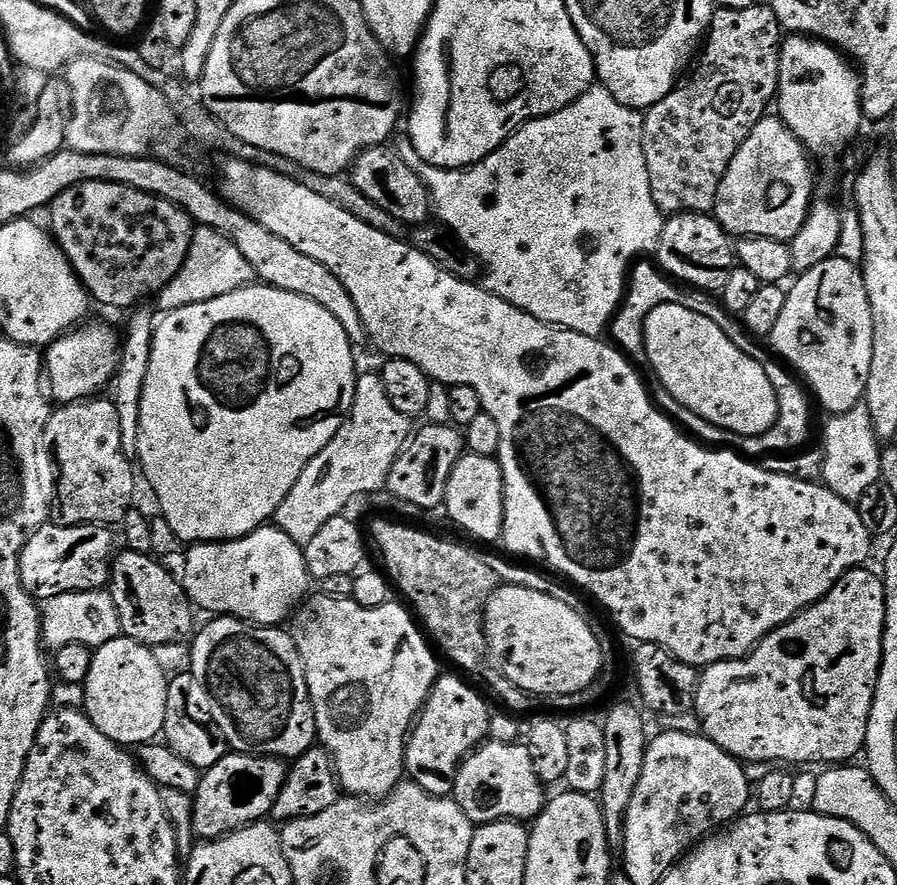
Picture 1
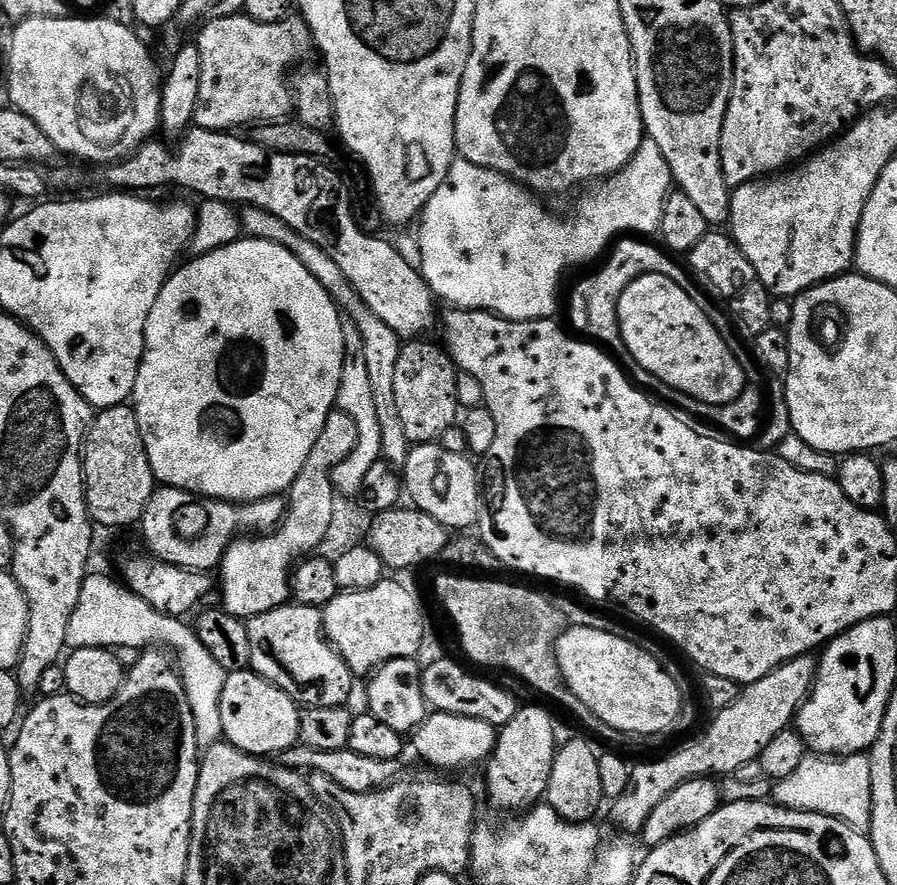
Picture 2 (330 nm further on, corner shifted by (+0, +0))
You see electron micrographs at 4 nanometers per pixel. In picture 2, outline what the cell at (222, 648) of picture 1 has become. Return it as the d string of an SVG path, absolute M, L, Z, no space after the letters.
M287 602L280 608L270 609L268 613L248 618L246 623L250 638L251 671L278 686L278 690L290 694L292 701L304 708L342 708L349 703L354 674L339 652L328 643L321 609Z

